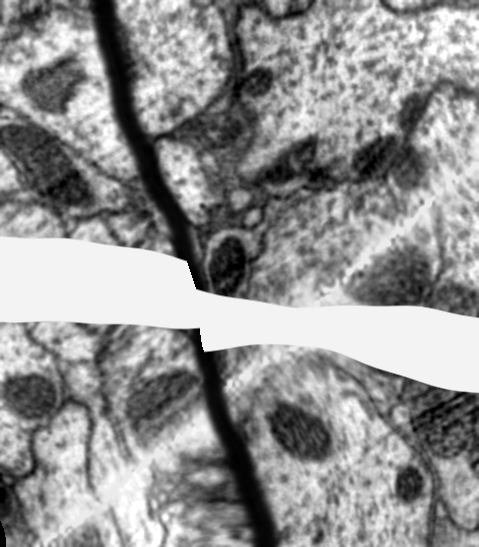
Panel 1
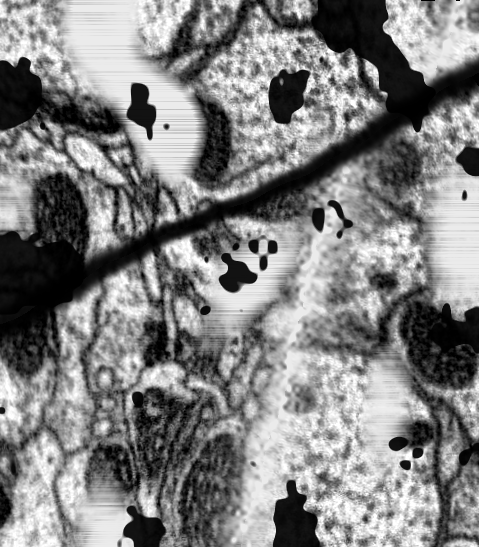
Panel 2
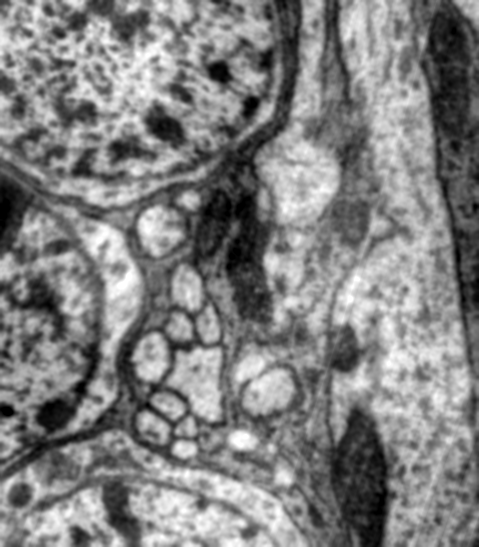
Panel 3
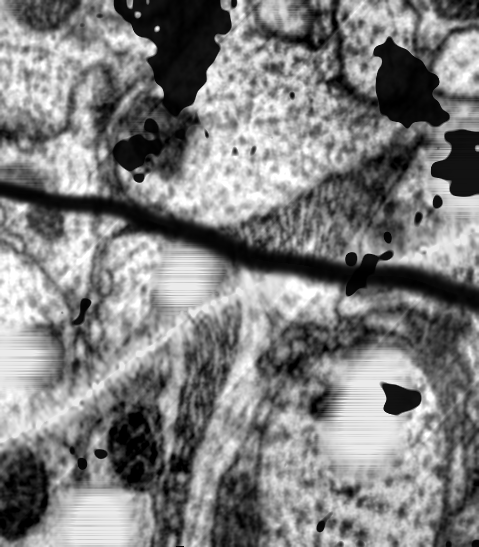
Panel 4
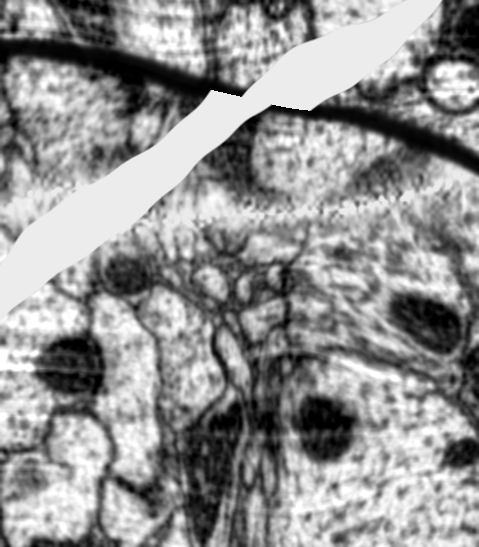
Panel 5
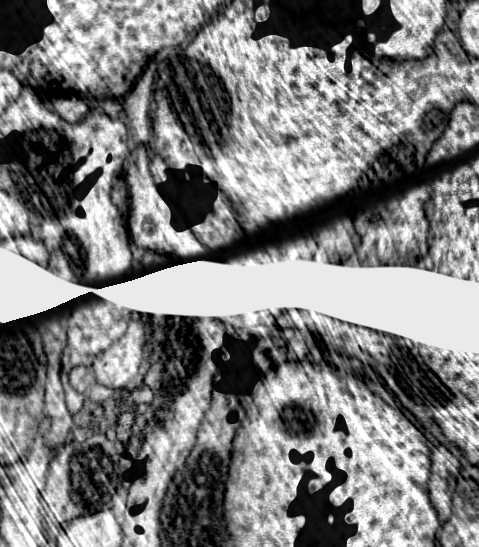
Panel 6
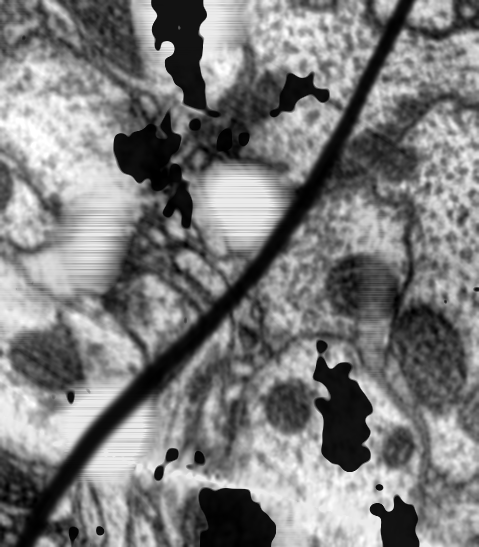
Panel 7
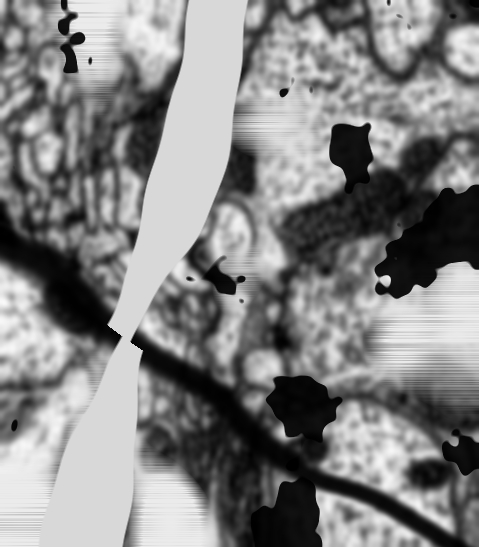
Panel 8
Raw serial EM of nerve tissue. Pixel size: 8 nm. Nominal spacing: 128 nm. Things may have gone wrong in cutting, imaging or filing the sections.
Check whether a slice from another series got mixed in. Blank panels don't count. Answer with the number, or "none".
3

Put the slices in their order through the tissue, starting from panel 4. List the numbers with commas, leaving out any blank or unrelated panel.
4, 6, 2, 8, 5, 7, 1

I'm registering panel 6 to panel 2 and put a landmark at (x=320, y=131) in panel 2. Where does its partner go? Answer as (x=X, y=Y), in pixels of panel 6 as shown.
(x=328, y=109)

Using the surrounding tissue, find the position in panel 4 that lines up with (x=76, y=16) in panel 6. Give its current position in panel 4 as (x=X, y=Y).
(x=61, y=51)

